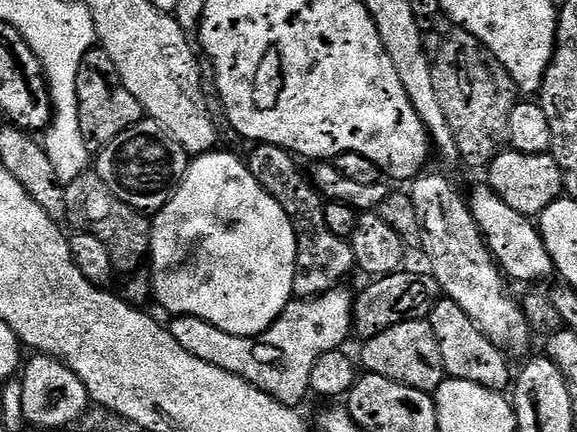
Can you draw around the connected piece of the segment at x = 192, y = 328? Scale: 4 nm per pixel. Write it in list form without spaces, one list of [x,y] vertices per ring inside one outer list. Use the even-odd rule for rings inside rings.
[[[337,288],[320,294],[316,298],[301,298],[288,303],[288,307],[276,317],[276,322],[253,338],[234,336],[230,332],[222,332],[222,328],[214,328],[201,318],[185,318],[176,316],[171,319],[170,329],[174,340],[190,352],[190,356],[198,356],[198,360],[206,360],[214,368],[222,368],[234,376],[246,379],[251,386],[266,392],[274,400],[284,406],[299,407],[300,401],[310,394],[310,372],[314,372],[314,364],[318,356],[331,350],[339,350],[345,344],[352,329],[353,291]]]

